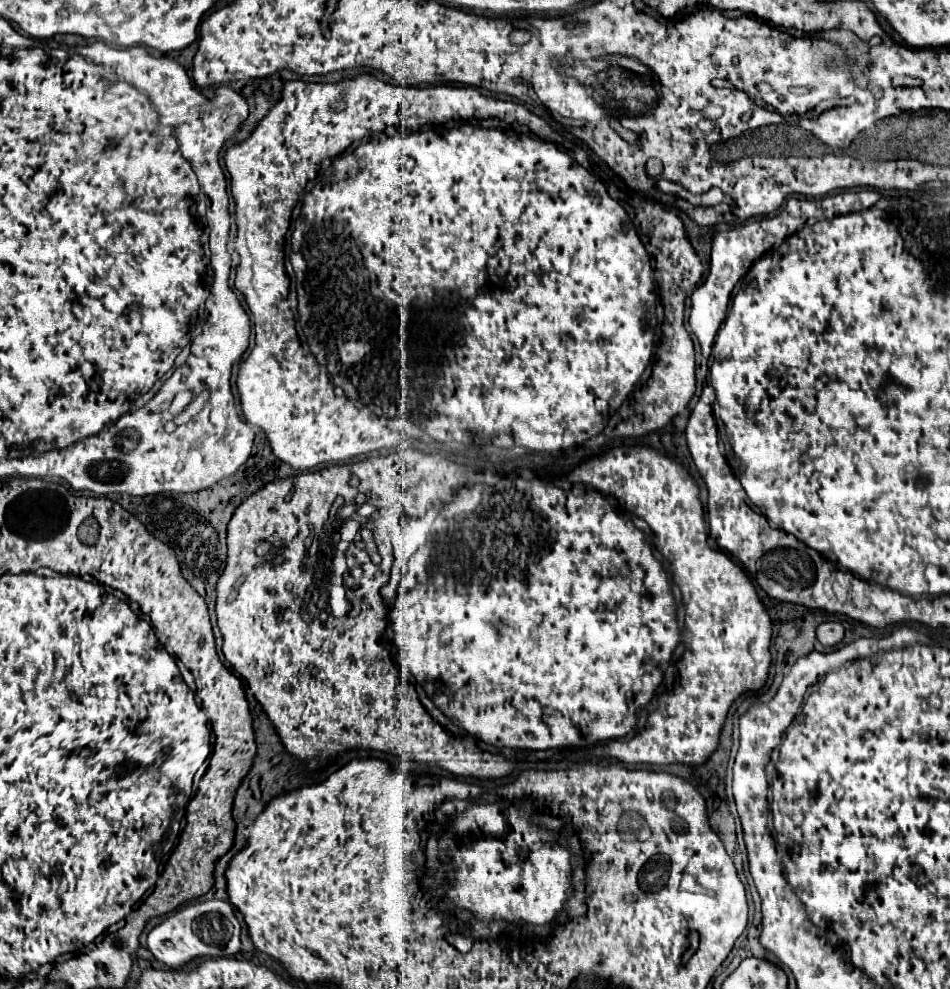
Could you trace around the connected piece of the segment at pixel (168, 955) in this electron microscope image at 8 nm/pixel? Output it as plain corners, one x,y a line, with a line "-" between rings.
226,900
194,902
182,910
176,910
162,924
154,926
148,934
146,950
154,956
156,962
170,970
180,968
198,956
232,956
240,950
240,924
232,912
232,904

